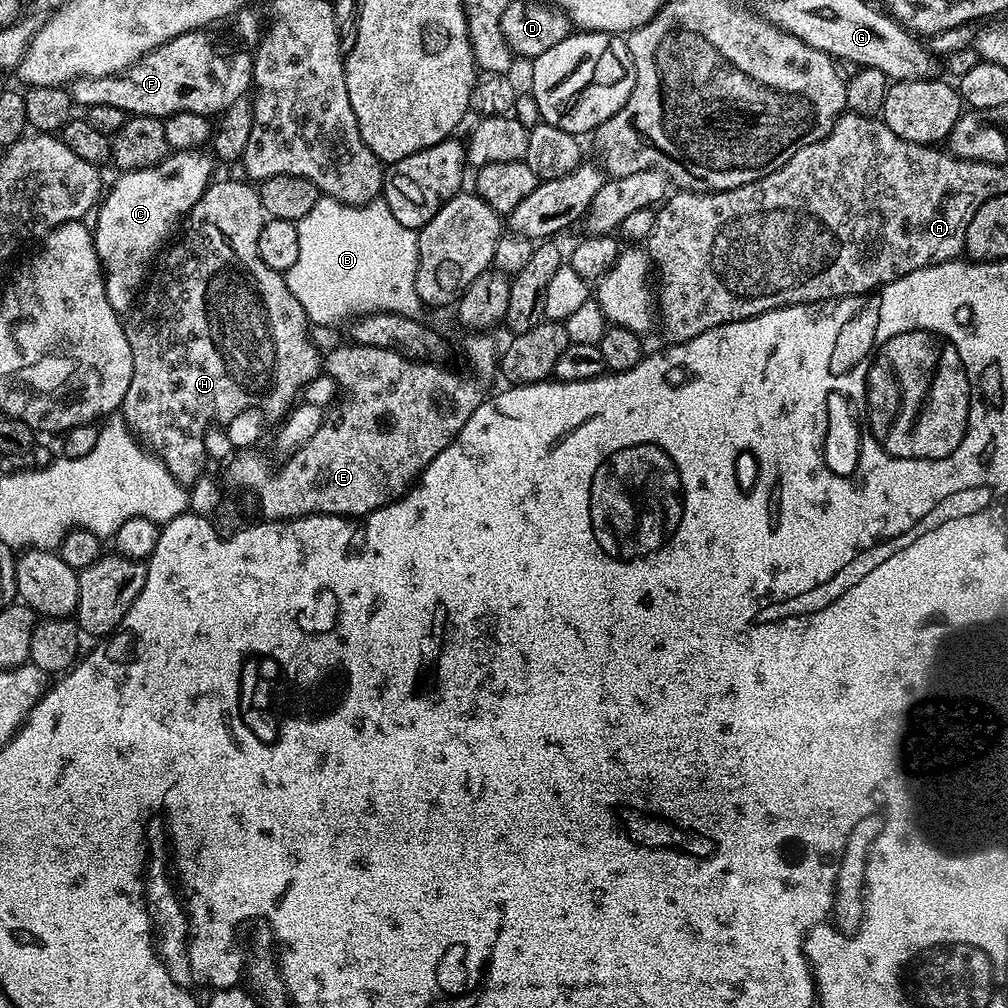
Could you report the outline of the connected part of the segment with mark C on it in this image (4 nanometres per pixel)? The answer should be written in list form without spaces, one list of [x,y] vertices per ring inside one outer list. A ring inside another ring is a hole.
[[[176,150],[149,168],[134,170],[133,172],[120,172],[117,175],[117,180],[112,184],[112,189],[109,192],[107,189],[106,195],[99,201],[98,211],[95,213],[95,216],[97,215],[96,224],[94,223],[96,253],[104,273],[106,298],[112,309],[118,314],[127,313],[137,303],[138,293],[141,291],[154,261],[161,255],[165,245],[169,243],[168,235],[172,231],[175,233],[181,227],[188,211],[196,205],[198,198],[202,198],[202,194],[209,184],[213,183],[213,157],[208,152],[206,154],[200,151]]]

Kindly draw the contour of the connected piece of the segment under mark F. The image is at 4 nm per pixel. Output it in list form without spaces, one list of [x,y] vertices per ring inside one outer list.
[[[204,30],[182,34],[150,50],[115,76],[84,76],[80,80],[73,80],[70,95],[77,105],[84,104],[85,109],[118,106],[118,110],[134,116],[163,118],[189,112],[212,118],[223,114],[236,100],[245,99],[249,95],[252,88],[253,53],[231,48],[207,34]]]

